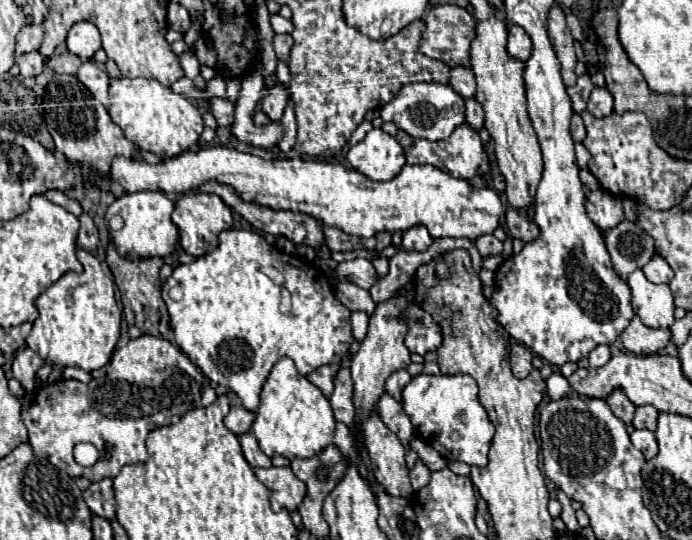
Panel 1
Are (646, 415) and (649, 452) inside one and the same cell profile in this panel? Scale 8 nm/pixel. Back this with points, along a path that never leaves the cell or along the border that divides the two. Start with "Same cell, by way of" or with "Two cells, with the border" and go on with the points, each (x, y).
Two cells, with the border (632, 428), (645, 429), (654, 432)

